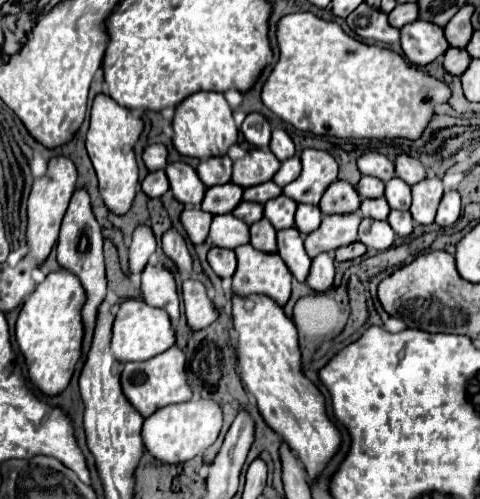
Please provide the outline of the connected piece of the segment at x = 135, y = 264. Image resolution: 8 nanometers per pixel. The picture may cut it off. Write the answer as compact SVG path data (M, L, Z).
M137 226L129 246L129 274L137 278L147 266L147 258L155 252L155 236L149 226Z

